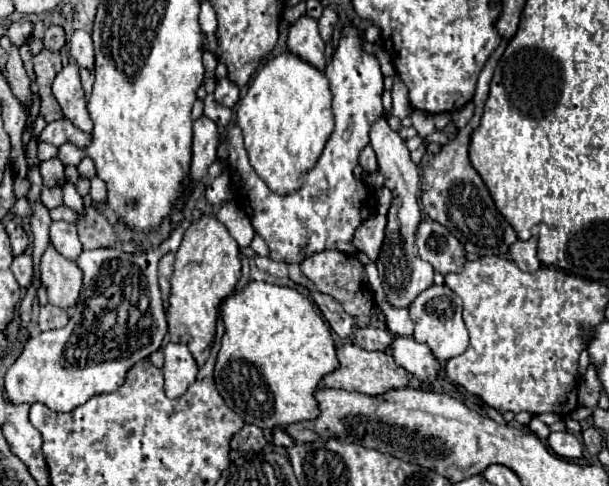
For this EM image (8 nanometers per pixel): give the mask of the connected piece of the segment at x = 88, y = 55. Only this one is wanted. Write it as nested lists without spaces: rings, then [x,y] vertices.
[[[74,31],[70,39],[70,55],[80,67],[94,71],[94,47],[92,37],[86,31]]]

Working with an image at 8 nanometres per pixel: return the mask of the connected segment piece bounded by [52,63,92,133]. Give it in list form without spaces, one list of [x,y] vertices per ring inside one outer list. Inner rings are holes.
[[[70,63],[56,75],[52,93],[54,93],[56,101],[60,103],[64,117],[70,119],[82,131],[90,133],[92,121],[90,121],[90,115],[86,113],[86,99],[84,99],[84,91],[82,91],[82,83],[80,83],[78,65]]]

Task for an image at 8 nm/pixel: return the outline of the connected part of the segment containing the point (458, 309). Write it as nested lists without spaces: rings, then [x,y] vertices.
[[[432,285],[420,293],[410,305],[410,317],[414,321],[414,339],[426,343],[436,359],[442,363],[464,353],[468,347],[468,331],[462,321],[462,299],[446,285]]]

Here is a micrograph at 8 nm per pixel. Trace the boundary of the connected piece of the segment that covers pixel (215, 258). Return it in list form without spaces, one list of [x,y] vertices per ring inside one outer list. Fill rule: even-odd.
[[[202,215],[200,221],[192,223],[182,239],[180,249],[176,251],[176,263],[174,263],[174,273],[172,273],[172,289],[170,289],[170,307],[168,307],[168,327],[170,327],[170,341],[172,343],[180,343],[182,341],[182,333],[188,333],[188,349],[196,361],[198,367],[204,367],[206,359],[210,355],[206,355],[206,349],[212,345],[214,335],[216,335],[216,313],[218,313],[218,305],[230,295],[234,293],[234,287],[240,279],[240,259],[238,259],[238,243],[232,239],[232,235],[228,233],[228,229],[210,215]]]

